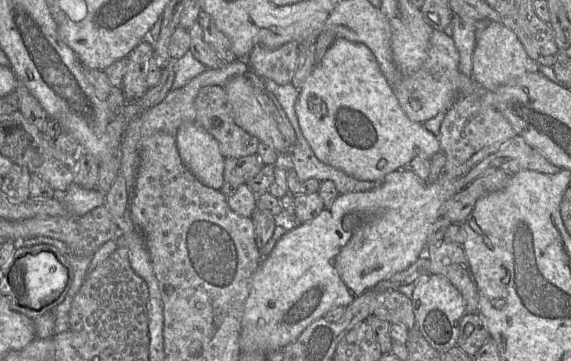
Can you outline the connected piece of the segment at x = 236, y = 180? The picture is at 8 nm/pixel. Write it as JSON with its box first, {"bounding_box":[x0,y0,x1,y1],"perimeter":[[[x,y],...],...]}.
{"bounding_box":[220,154,264,197],"perimeter":[[[257,154],[241,158],[225,158],[224,183],[220,191],[226,197],[231,196],[240,185],[247,184],[254,178],[264,165]]]}

